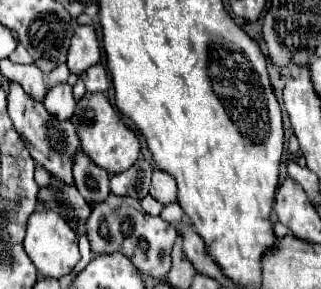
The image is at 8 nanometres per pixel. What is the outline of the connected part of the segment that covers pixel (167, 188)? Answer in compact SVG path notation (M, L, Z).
M155 168L153 180L151 180L151 196L157 198L161 204L175 202L177 200L177 188L175 188L173 176Z

